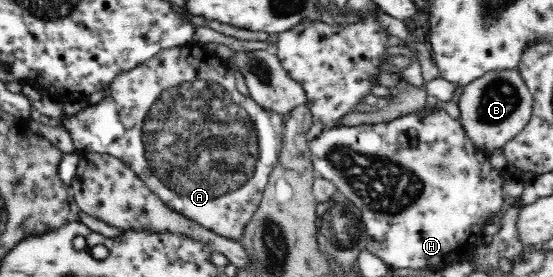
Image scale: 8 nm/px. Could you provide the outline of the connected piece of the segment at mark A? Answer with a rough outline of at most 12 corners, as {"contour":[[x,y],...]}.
{"contour":[[192,44],[52,123],[241,243],[284,119]]}

